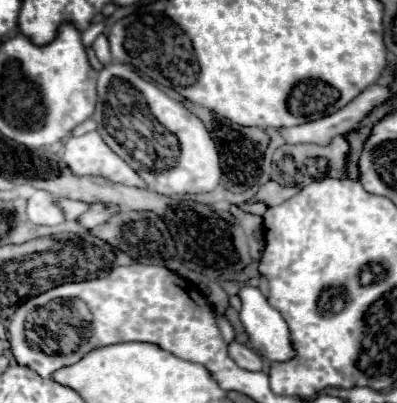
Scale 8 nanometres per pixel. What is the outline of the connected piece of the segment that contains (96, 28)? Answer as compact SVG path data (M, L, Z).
M100 21L100 23L92 23L92 25L82 33L82 41L84 41L84 45L90 47L90 45L94 43L94 39L104 31L104 27L106 27L104 21Z

